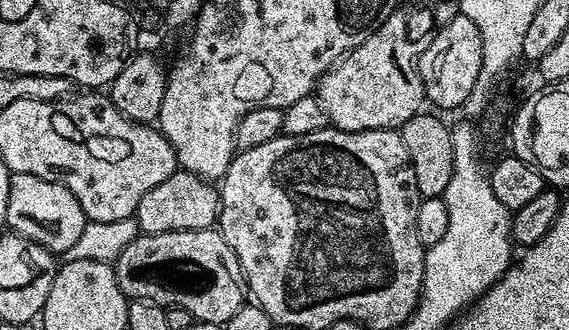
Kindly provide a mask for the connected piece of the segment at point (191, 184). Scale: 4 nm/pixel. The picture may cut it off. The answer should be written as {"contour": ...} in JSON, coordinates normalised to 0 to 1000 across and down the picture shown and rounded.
{"contour":[[[311,512],[285,561],[271,561],[250,609],[236,655],[244,697],[255,712],[301,700],[362,700],[385,667],[387,582],[367,545],[341,524]]]}

